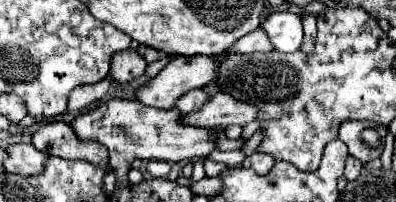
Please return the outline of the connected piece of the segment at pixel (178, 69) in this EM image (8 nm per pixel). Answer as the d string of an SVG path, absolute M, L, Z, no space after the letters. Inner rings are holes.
M175 56L155 78L137 88L135 100L145 106L169 110L187 90L211 84L213 74L217 74L215 60L209 56Z

